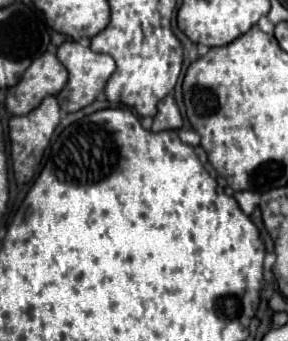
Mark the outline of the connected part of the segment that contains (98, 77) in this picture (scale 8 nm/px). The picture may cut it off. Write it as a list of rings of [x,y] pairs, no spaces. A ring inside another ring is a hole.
[[[65,40],[57,50],[57,58],[69,72],[69,80],[65,88],[57,94],[57,100],[63,112],[77,112],[89,106],[103,92],[109,76],[115,72],[115,60],[109,54],[97,54],[88,45],[75,40]]]

